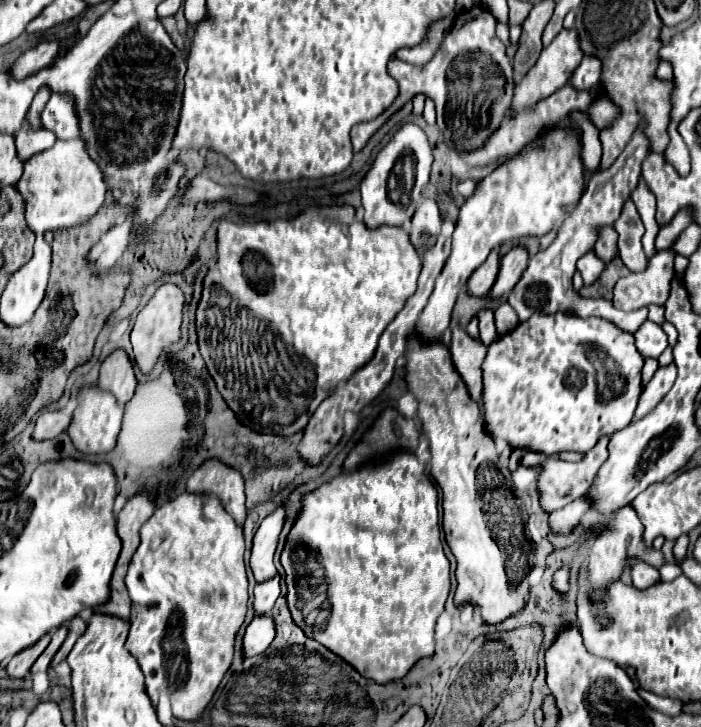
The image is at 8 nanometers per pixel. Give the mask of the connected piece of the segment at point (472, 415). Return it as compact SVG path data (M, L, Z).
M412 335L408 339L408 365L406 365L406 379L410 385L410 391L416 395L418 399L418 417L422 419L424 431L430 439L430 453L432 453L432 461L430 461L430 473L436 479L436 483L442 489L442 529L444 529L444 537L448 547L452 549L452 555L456 557L456 593L454 593L454 605L456 607L464 607L464 605L478 605L482 607L482 621L486 625L498 625L502 621L506 621L508 617L518 615L528 599L528 589L530 585L512 585L508 581L508 573L506 573L506 557L504 551L496 545L496 541L492 539L492 531L488 529L488 515L482 511L484 501L482 495L478 491L478 469L486 463L486 461L496 461L496 447L492 437L488 437L488 433L484 433L484 421L482 421L482 413L480 413L480 405L468 395L468 389L462 381L462 377L456 373L452 359L450 359L450 351L444 343L440 345L418 345L416 341L412 341Z

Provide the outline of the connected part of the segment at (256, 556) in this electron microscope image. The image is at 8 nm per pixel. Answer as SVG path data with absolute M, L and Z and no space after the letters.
M278 507L272 515L268 515L262 525L258 527L254 535L254 547L252 547L252 557L250 557L250 567L256 577L256 581L268 581L268 577L276 575L274 567L274 553L278 547L280 531L286 521L286 509Z

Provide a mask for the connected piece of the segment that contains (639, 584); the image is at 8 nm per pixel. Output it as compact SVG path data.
M638 561L632 567L632 579L634 579L634 587L636 589L648 589L650 585L654 585L654 583L660 581L660 573L658 573L656 567Z

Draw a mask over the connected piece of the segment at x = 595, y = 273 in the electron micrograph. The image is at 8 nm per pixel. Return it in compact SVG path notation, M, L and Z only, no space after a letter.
M588 251L586 255L582 255L582 257L578 259L578 271L580 271L584 283L590 285L592 281L596 281L596 277L600 277L600 273L604 271L604 265L606 265L606 263L600 261L594 251Z

